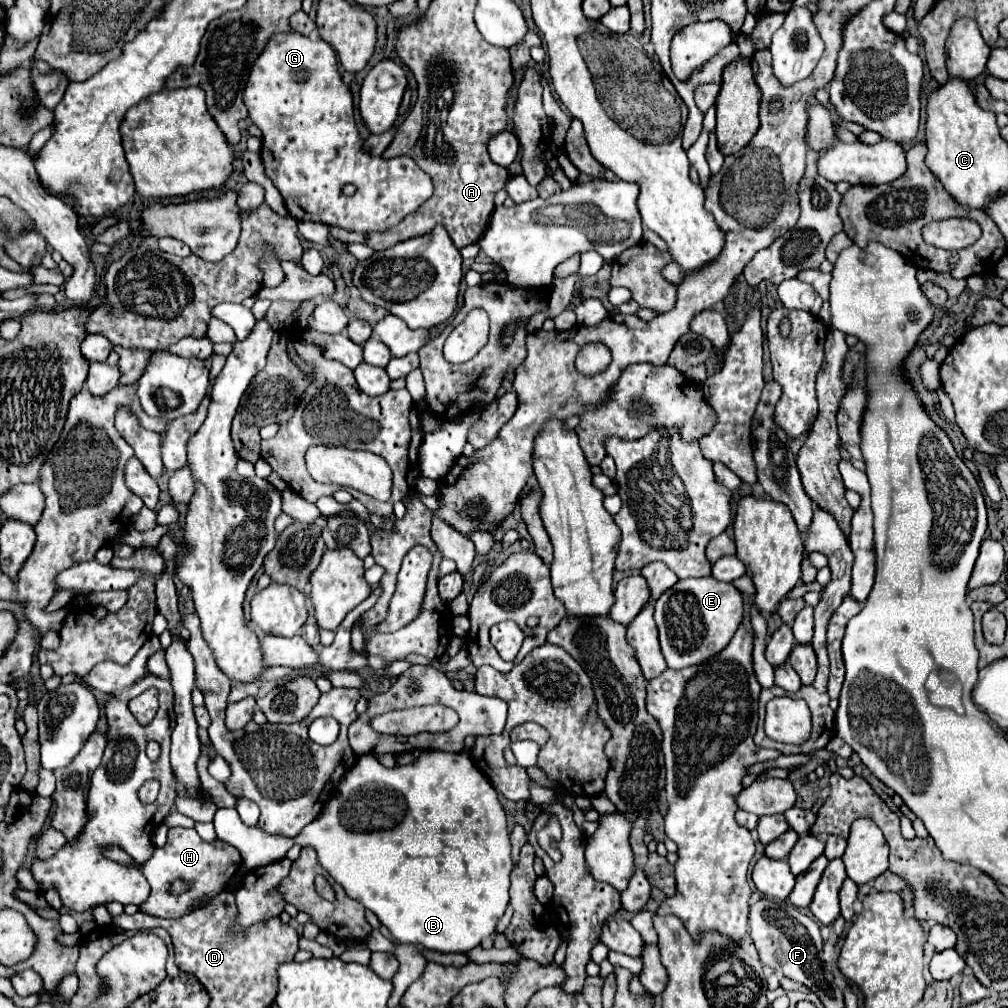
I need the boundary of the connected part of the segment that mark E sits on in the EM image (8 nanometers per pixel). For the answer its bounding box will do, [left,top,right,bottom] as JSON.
[654,577,742,669]

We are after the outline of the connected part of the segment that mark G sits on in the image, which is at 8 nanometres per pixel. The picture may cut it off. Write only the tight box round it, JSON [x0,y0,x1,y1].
[244,31,432,233]

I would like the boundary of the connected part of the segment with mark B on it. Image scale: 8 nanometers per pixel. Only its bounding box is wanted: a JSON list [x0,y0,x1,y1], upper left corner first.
[294,751,514,953]

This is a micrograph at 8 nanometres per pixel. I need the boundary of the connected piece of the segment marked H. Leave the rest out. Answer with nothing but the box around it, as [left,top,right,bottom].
[140,827,242,919]

